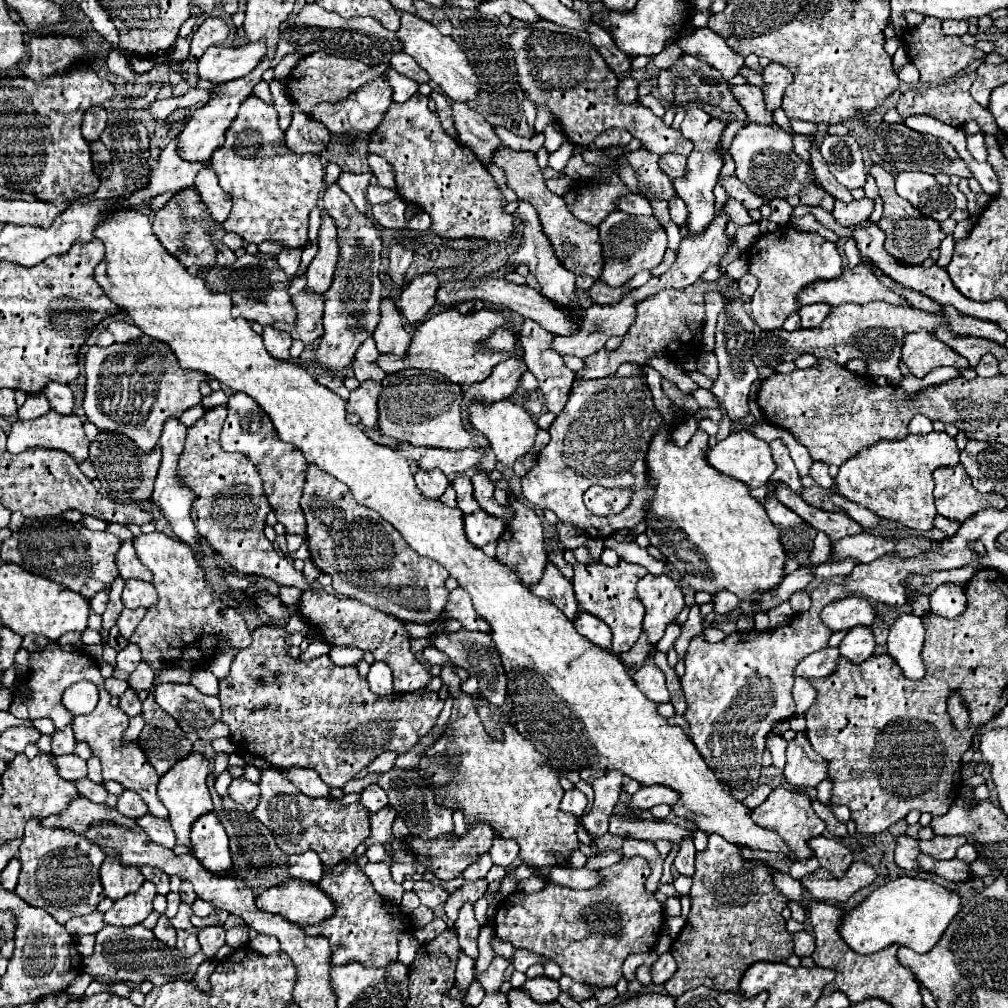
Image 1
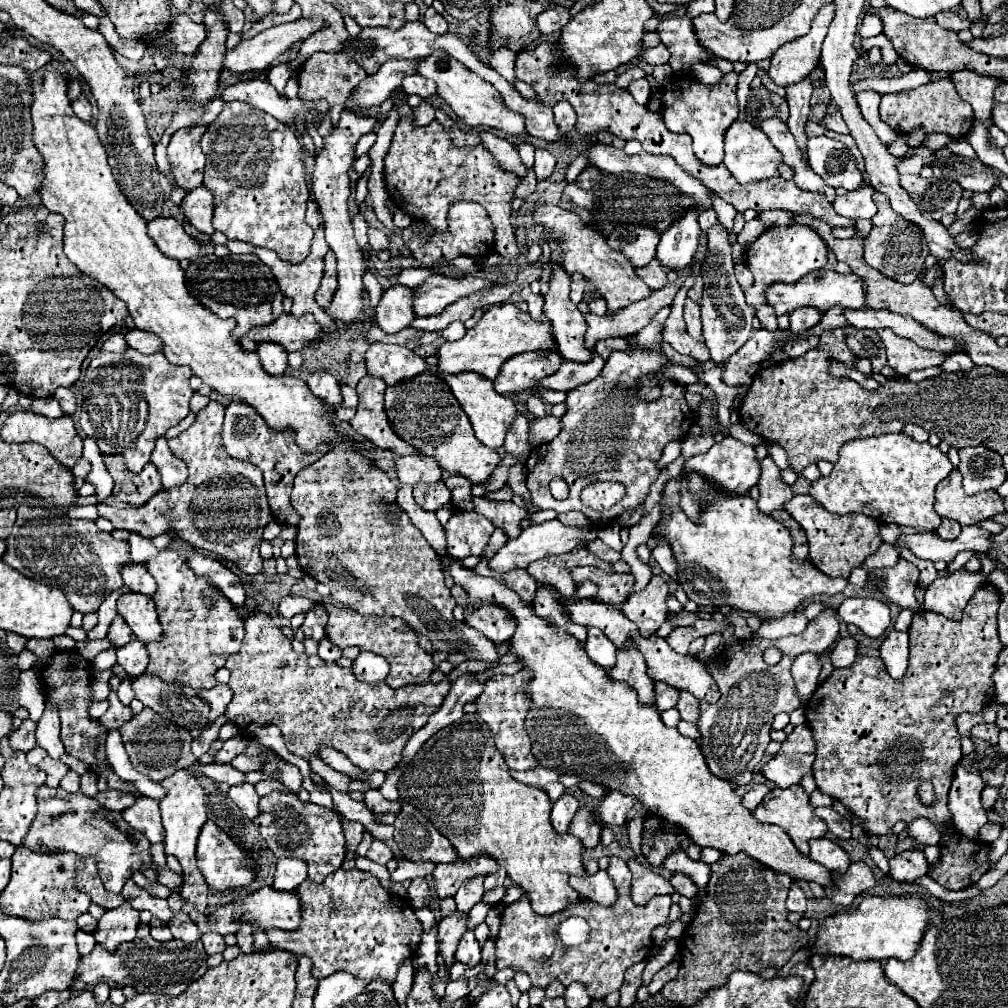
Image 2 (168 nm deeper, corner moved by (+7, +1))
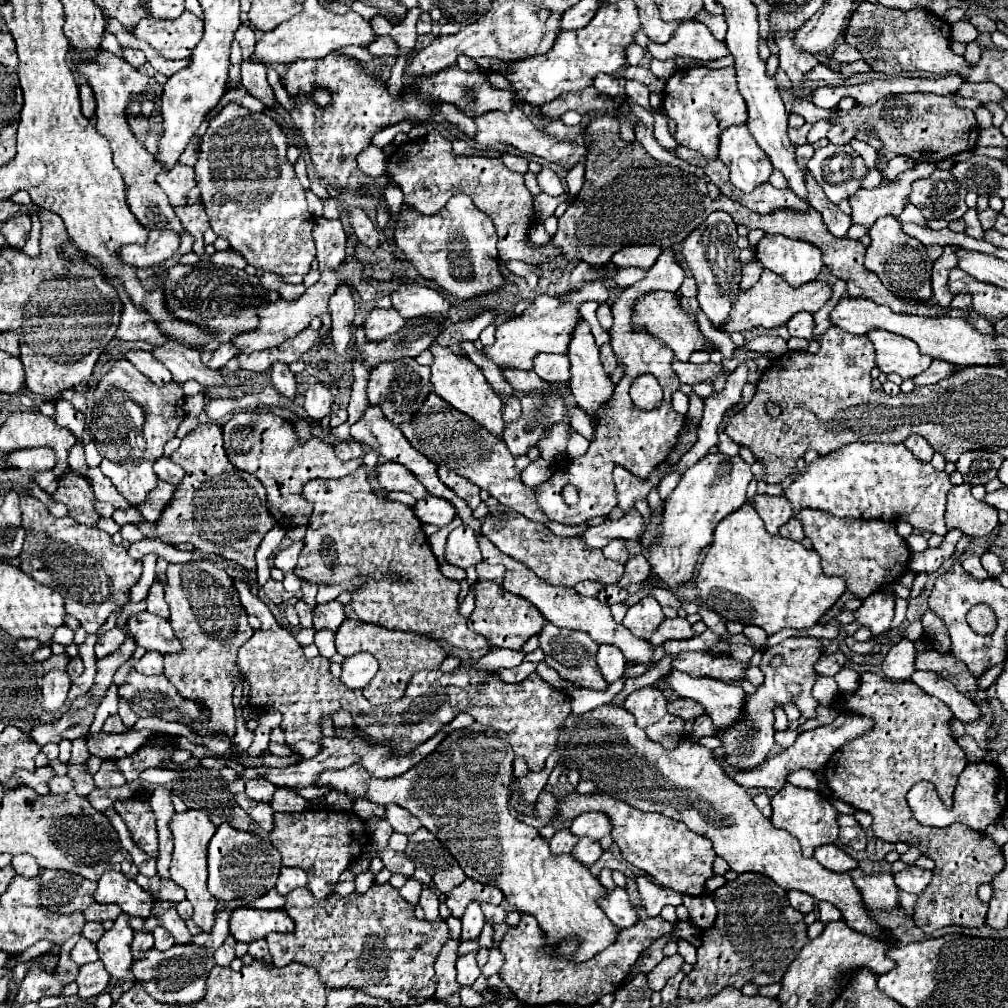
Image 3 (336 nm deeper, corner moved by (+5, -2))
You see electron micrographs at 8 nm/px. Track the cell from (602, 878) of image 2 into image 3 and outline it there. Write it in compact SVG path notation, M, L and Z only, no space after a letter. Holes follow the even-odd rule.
M620 886L608 890L604 898L598 898L598 904L606 912L606 916L612 920L612 924L620 930L634 926L634 922L638 920L636 910L630 906L628 896Z

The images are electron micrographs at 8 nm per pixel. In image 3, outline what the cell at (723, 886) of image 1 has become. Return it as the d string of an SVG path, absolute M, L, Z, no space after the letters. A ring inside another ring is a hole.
M744 872L744 874L738 874L736 880L726 882L724 886L714 890L712 898L718 908L716 922L714 922L714 926L700 930L702 944L698 946L696 964L694 964L692 972L684 976L680 990L678 990L678 998L680 1000L702 1000L712 994L718 994L718 990L722 990L724 986L742 988L746 982L756 982L760 986L780 982L782 976L786 974L788 966L800 952L800 948L808 942L804 916L790 906L786 890L762 874Z

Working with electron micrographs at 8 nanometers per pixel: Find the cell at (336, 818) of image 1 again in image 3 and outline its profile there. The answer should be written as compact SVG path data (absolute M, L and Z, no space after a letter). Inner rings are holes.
M328 808L306 812L276 812L274 828L268 834L270 842L282 856L284 866L298 866L308 874L308 888L316 898L326 898L338 884L338 876L362 854L364 826L360 818L350 812Z

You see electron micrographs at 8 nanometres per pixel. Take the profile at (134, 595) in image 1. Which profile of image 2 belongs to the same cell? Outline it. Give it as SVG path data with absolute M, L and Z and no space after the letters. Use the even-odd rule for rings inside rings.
M134 591L122 595L118 599L118 615L130 625L130 629L142 643L160 641L162 625L158 621L158 613L150 597Z

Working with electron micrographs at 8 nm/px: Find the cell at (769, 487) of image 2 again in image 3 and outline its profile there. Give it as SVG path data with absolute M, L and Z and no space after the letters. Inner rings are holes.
M756 494L752 504L760 514L760 518L764 520L764 526L770 534L778 534L778 528L792 518L792 506L784 496Z

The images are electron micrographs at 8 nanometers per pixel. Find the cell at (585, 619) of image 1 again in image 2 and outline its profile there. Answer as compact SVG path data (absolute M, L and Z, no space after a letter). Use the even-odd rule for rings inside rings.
M588 627L586 639L586 653L598 667L612 669L616 663L616 647L614 643L596 627Z

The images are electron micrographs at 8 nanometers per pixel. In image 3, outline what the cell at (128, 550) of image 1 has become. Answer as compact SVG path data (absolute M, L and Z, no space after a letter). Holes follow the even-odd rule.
M154 582L148 590L148 596L146 596L146 608L162 618L168 618L168 606L166 606L166 600L164 600L164 590L162 590L162 584L160 582Z

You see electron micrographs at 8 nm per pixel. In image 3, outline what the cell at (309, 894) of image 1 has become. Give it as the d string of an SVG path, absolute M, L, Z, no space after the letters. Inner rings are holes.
M236 908L230 916L230 936L238 942L254 942L270 932L294 932L294 920L282 910Z

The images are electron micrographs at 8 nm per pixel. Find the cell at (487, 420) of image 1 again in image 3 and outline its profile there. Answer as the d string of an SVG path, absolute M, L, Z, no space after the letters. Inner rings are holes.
M430 346L432 354L434 354L434 364L432 364L432 386L434 392L438 396L442 396L450 406L454 406L456 410L468 414L470 418L474 418L480 426L484 426L490 434L494 434L496 438L502 438L504 432L504 420L502 420L502 398L490 388L490 384L484 378L484 372L470 362L464 354L456 354L450 348L444 346Z

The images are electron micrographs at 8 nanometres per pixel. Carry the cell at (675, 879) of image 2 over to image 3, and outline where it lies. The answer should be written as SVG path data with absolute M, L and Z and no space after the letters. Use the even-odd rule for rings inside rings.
M684 896L684 906L688 908L692 922L700 930L710 928L714 924L716 906L714 906L712 896Z

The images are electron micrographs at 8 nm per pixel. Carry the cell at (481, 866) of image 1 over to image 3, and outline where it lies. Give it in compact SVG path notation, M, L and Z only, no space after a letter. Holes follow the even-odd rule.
M474 902L474 908L466 908L462 916L462 940L470 940L480 936L484 924L484 914L480 908L480 902Z

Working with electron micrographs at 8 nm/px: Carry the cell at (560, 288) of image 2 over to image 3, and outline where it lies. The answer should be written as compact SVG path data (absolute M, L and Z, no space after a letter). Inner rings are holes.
M578 320L576 328L572 332L572 340L570 340L566 354L570 358L570 390L572 390L578 406L584 408L590 418L594 418L596 412L610 400L614 384L608 380L602 364L598 362L598 346L594 342L594 336L592 336L586 320Z

